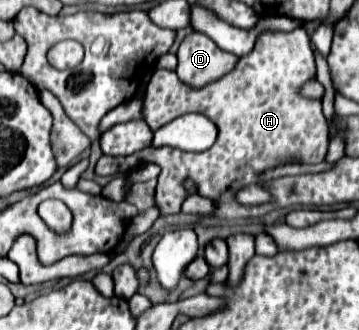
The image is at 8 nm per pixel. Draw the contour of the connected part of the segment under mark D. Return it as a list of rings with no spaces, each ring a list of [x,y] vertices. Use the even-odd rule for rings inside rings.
[[[196,31],[184,37],[176,55],[176,73],[184,83],[192,87],[202,87],[220,79],[232,71],[238,61],[236,55],[222,51],[208,36]]]

